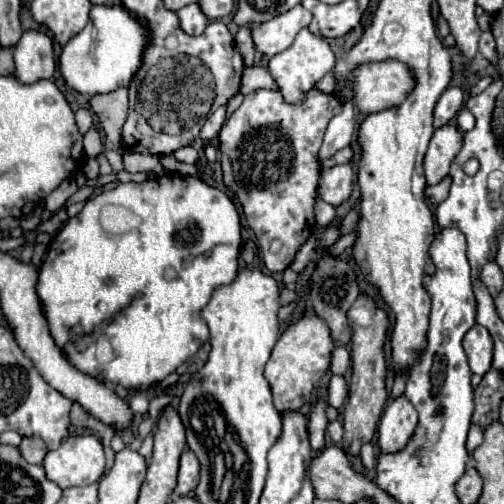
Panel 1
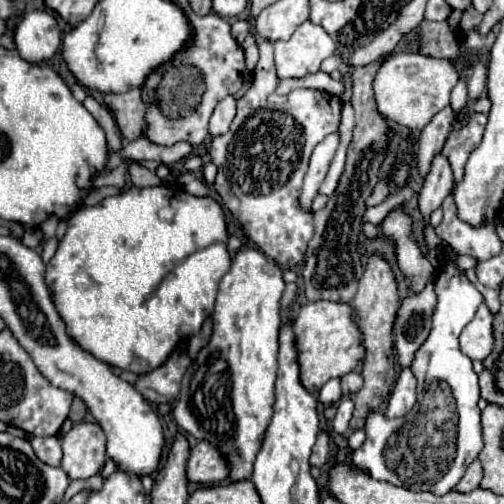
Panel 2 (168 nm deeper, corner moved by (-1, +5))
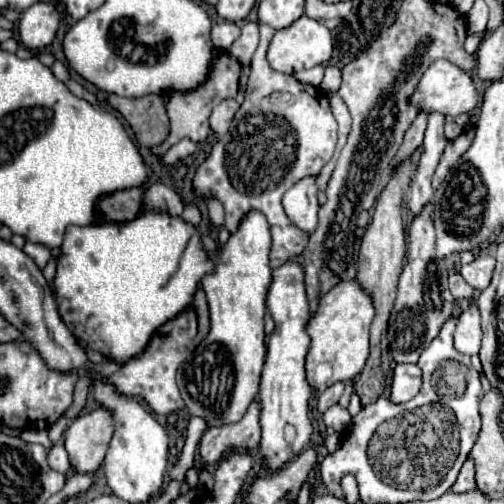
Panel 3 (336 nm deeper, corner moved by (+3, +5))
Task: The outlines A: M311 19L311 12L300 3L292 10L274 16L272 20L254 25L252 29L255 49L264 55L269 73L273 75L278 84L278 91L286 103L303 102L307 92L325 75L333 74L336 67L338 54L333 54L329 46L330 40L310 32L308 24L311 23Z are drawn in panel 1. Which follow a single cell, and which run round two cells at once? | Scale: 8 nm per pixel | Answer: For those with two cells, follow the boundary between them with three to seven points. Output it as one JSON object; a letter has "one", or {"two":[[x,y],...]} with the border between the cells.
{"A":{"two":[[307,27],[303,27],[285,49],[275,53],[266,60]]}}

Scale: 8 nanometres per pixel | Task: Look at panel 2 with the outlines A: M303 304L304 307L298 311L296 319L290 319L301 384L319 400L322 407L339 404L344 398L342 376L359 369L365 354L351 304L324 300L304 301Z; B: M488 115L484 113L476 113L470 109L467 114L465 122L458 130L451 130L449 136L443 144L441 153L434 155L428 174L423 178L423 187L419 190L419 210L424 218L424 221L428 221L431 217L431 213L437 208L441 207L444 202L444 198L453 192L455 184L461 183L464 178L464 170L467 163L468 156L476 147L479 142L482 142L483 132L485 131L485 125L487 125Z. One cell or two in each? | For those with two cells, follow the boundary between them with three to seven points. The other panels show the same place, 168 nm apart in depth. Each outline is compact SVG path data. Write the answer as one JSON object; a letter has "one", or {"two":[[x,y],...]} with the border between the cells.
{"A":{"two":[[340,378],[330,378],[319,389],[316,396]]},"B":{"two":[[441,153],[449,162],[454,184]]}}

